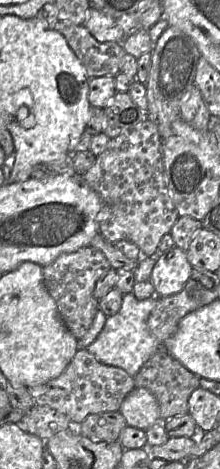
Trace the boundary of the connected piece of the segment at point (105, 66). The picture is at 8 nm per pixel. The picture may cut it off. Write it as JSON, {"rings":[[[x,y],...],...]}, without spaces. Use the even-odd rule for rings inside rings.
{"rings":[[[57,21],[49,27],[64,36],[69,47],[84,65],[88,77],[116,77],[121,72],[126,51],[120,42],[99,42],[84,25]]]}

